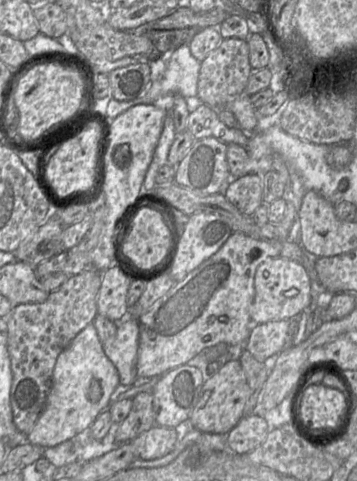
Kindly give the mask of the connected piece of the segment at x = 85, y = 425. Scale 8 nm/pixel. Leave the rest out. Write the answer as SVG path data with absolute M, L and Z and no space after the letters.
M90 323L59 354L44 408L27 441L49 448L82 437L97 416L109 410L111 395L119 384L118 371L106 356L94 324Z

